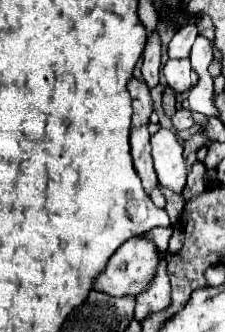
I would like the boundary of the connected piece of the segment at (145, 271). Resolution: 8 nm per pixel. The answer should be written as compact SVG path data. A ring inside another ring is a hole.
M132 237L130 241L126 241L108 261L106 271L96 279L94 289L110 295L110 297L124 297L124 295L138 295L142 291L148 289L150 281L156 275L156 267L160 263L160 255L158 249L154 245L154 241L150 241L148 237Z

